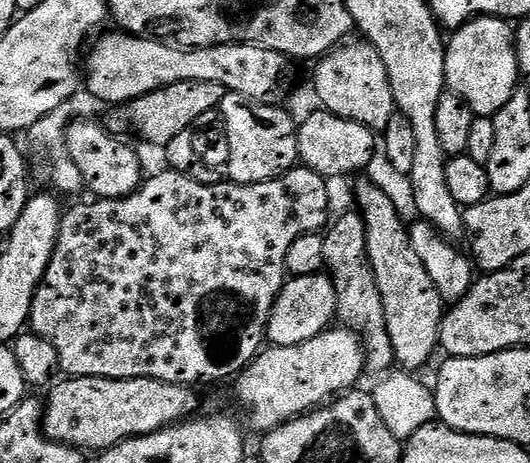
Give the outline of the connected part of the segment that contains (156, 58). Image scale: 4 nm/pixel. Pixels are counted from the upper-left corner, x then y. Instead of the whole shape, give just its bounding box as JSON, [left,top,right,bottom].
[85,30,289,106]

